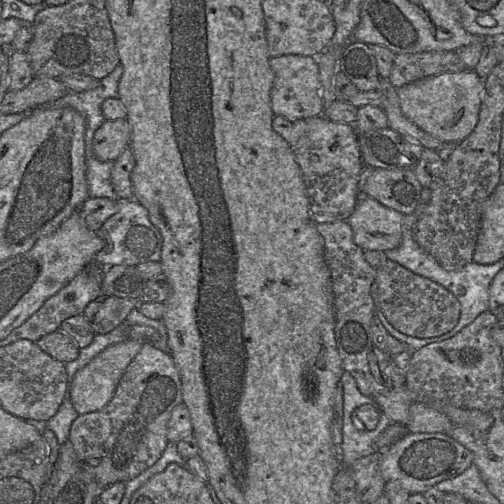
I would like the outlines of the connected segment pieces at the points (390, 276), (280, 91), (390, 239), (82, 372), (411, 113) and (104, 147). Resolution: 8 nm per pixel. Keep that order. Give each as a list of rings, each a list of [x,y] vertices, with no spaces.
[[[388,260],[376,269],[379,307],[398,331],[416,338],[440,336],[452,330],[460,317],[460,304],[442,285]]]
[[[281,55],[270,57],[269,62],[274,73],[271,89],[271,108],[274,115],[297,120],[323,115],[321,83],[316,56]]]
[[[361,196],[347,222],[352,228],[354,242],[362,250],[387,251],[397,248],[401,243],[403,218],[402,213],[384,206],[369,196]]]
[[[131,338],[111,345],[99,353],[86,366],[78,370],[70,384],[70,401],[79,415],[103,409],[112,399],[127,367],[143,346],[143,341]]]
[[[473,70],[443,73],[422,78],[397,88],[402,113],[419,129],[444,144],[458,144],[475,129],[485,82]]]
[[[126,118],[106,120],[95,131],[93,154],[101,161],[114,161],[130,145],[130,124]]]

